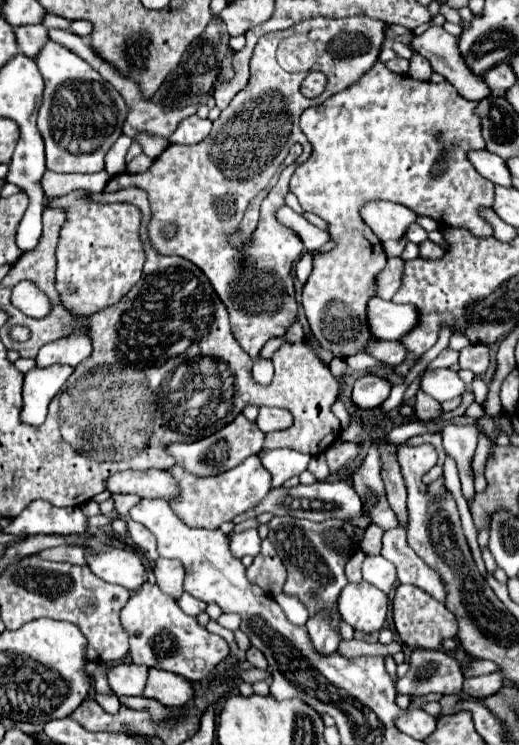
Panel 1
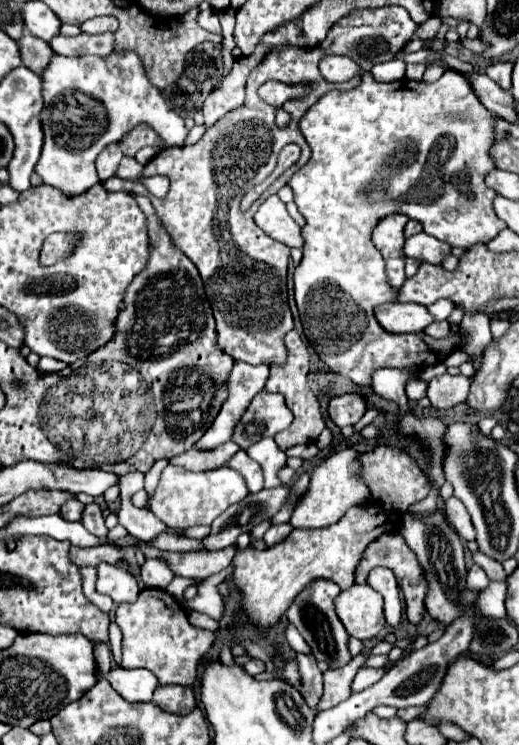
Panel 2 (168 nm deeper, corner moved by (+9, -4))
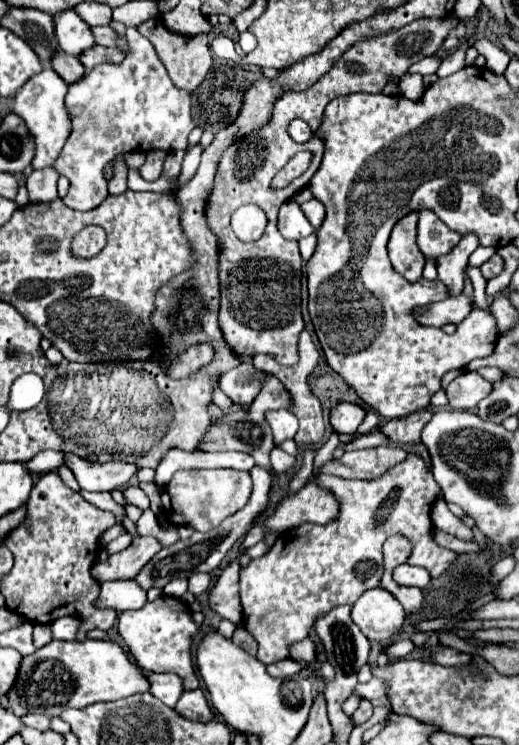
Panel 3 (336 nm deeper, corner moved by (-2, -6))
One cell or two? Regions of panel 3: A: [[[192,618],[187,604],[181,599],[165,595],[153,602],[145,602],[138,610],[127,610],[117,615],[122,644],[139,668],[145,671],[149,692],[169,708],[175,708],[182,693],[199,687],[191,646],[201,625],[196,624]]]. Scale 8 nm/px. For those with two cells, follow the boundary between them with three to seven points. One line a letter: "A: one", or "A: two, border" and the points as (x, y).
A: two, border (146, 674), (148, 672), (173, 672), (180, 678), (185, 690)

